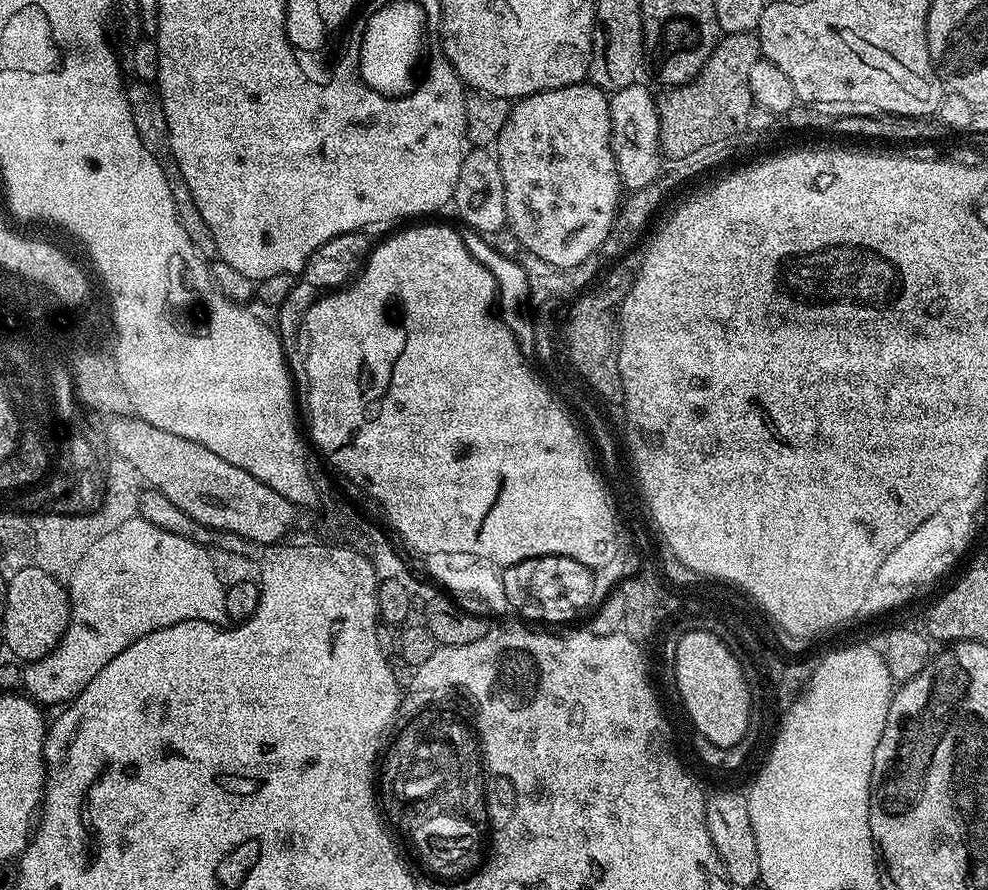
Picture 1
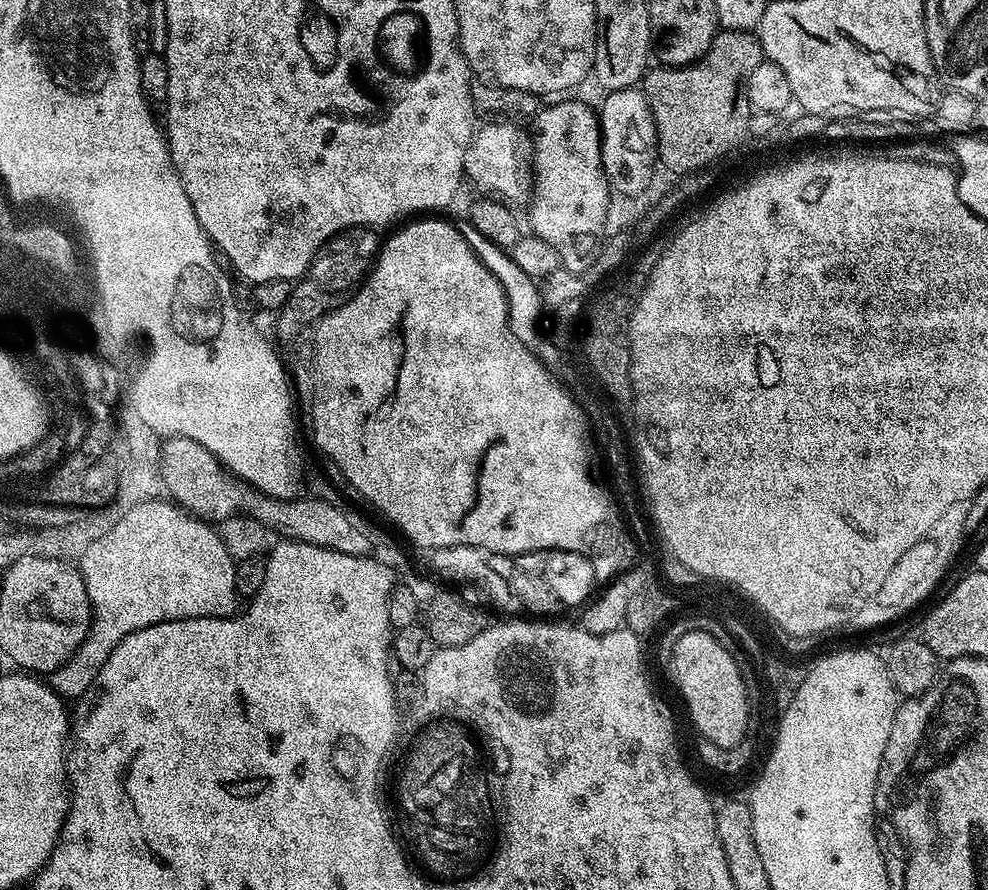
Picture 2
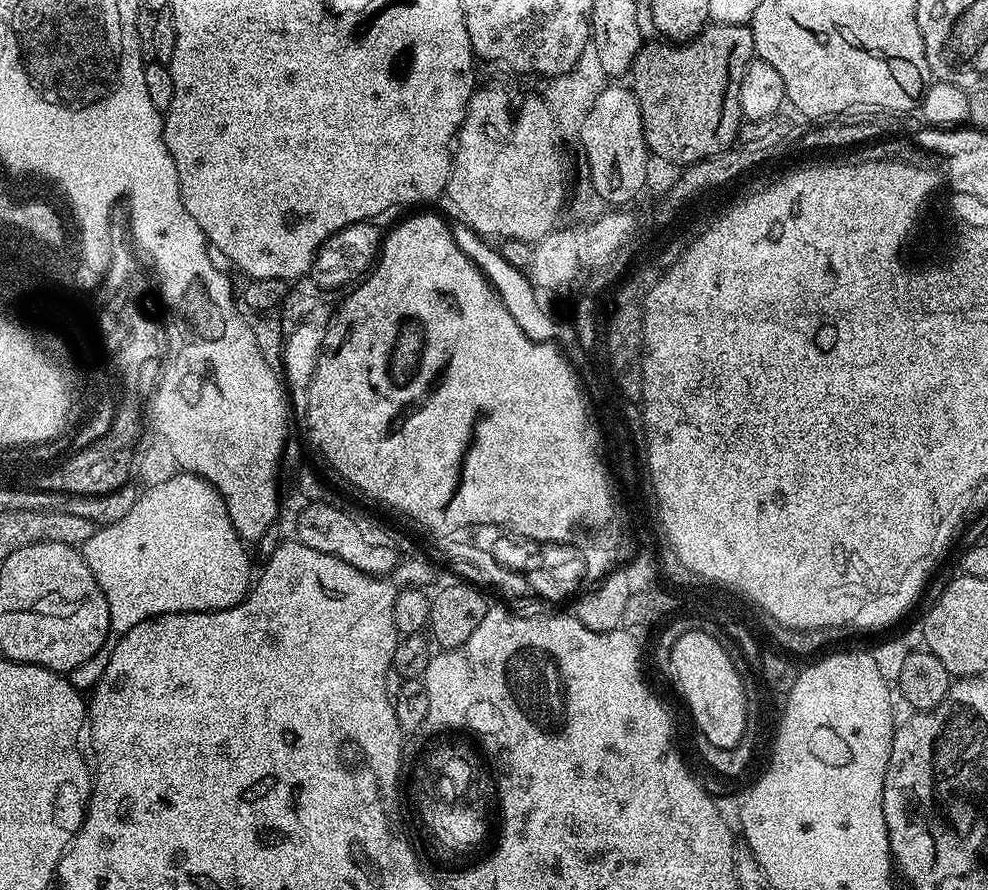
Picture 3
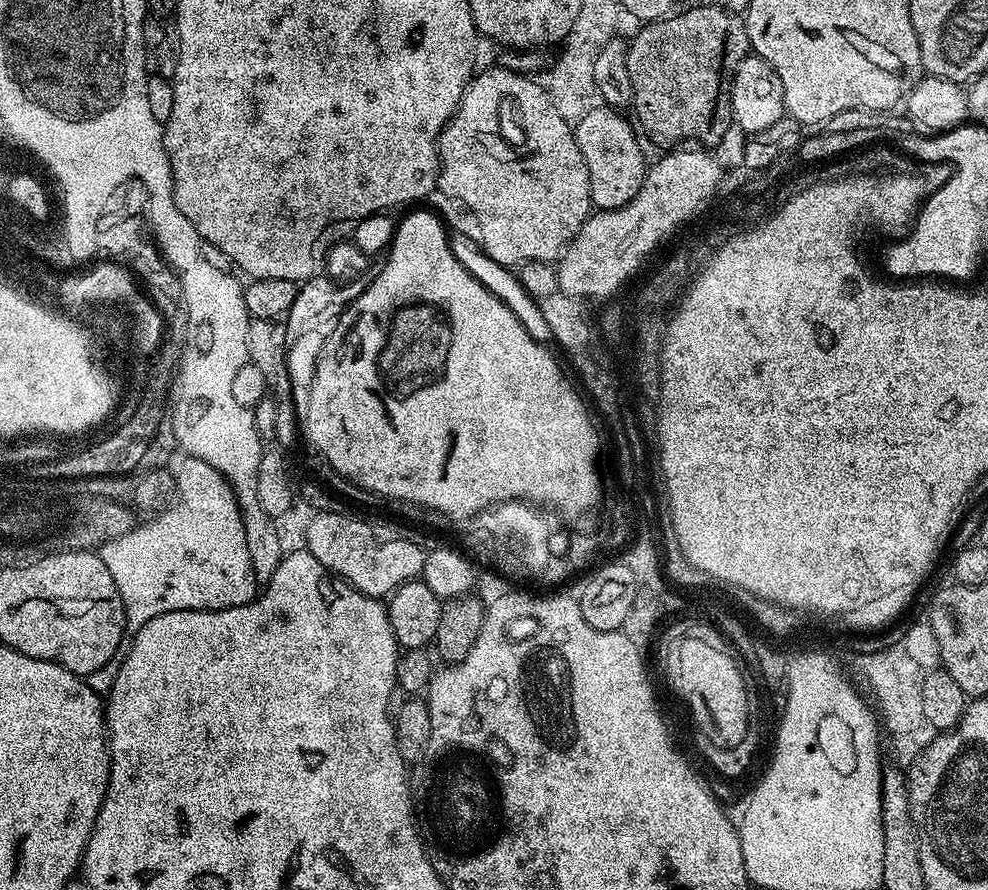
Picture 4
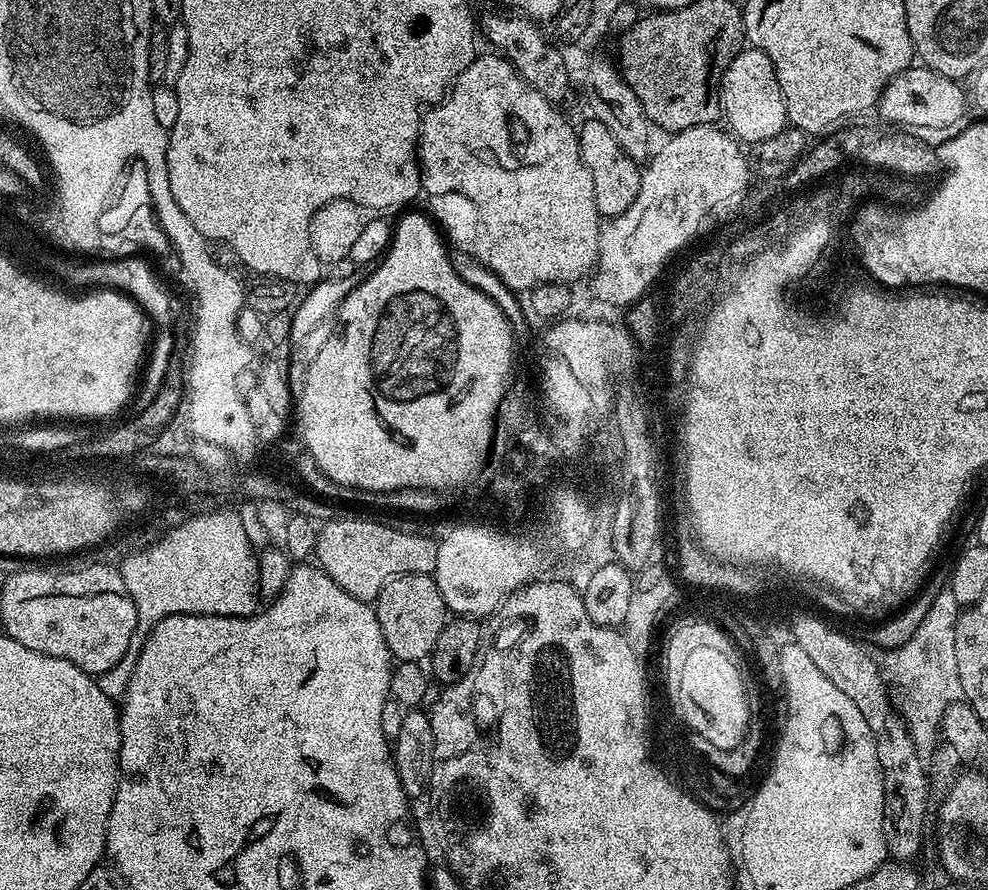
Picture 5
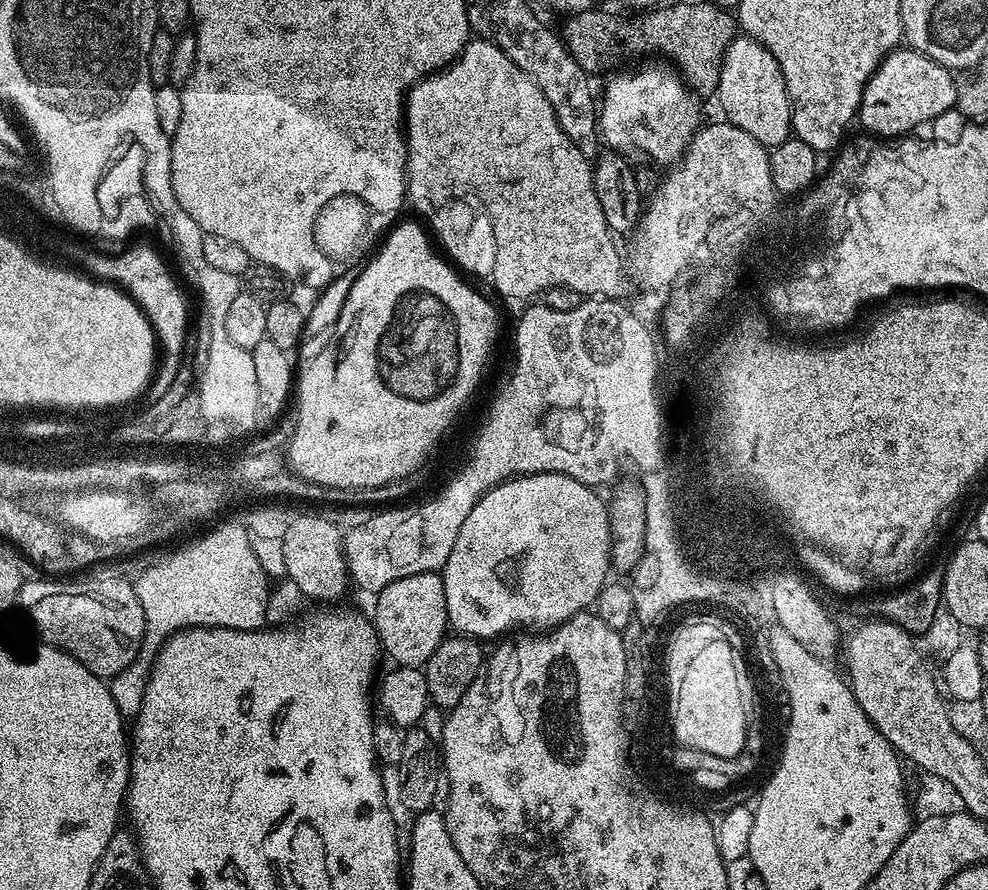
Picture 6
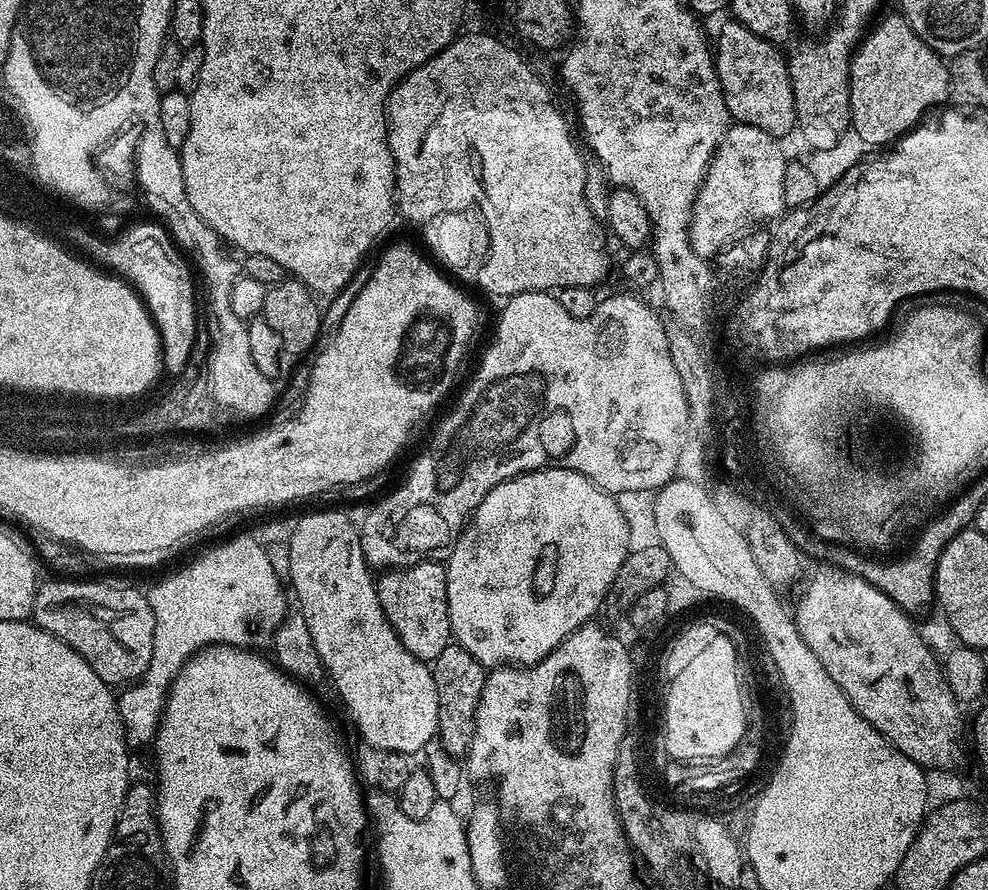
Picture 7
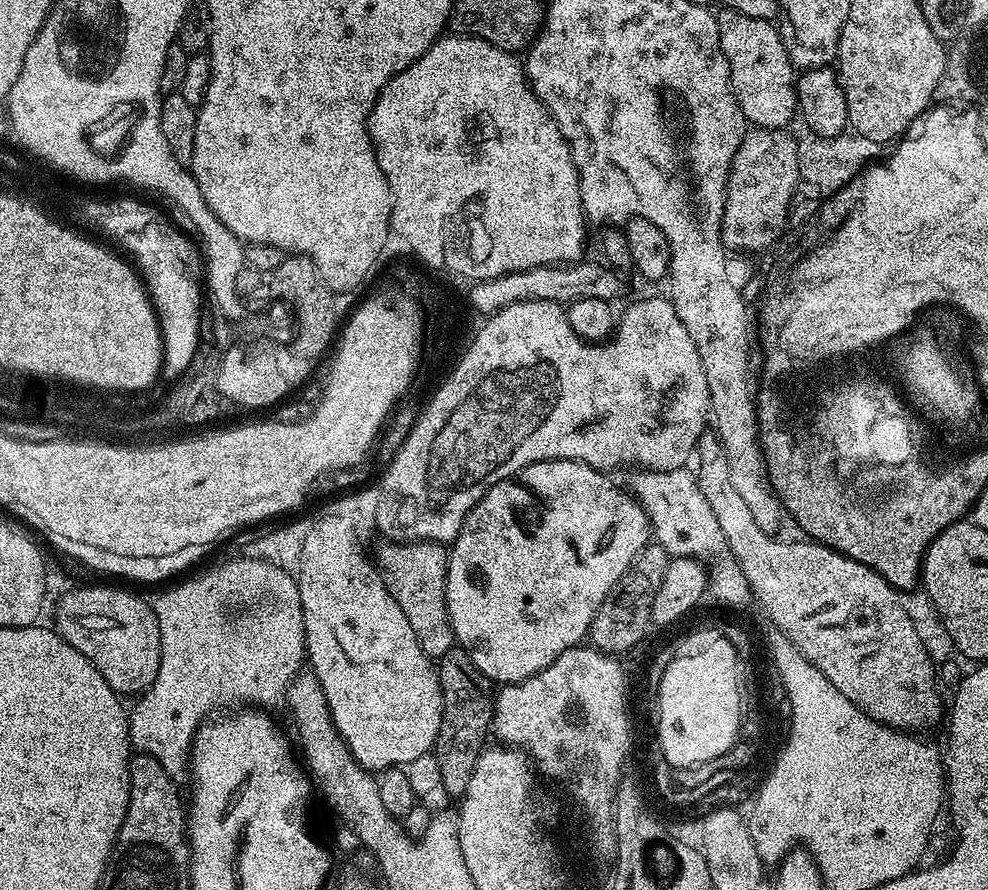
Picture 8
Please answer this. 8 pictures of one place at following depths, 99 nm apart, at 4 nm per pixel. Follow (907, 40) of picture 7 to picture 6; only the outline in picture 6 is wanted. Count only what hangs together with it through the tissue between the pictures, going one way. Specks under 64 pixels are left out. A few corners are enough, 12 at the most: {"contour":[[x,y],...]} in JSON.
{"contour":[[911,46],[864,85],[858,124],[912,134],[957,107],[953,73]]}

